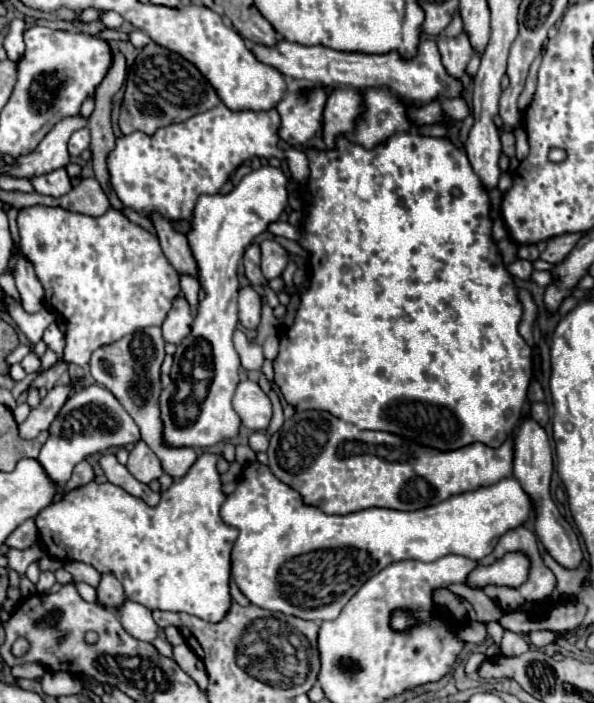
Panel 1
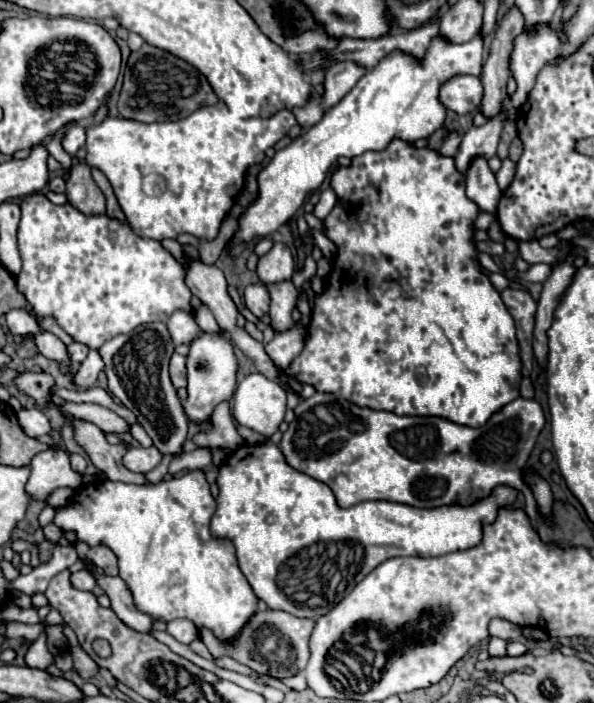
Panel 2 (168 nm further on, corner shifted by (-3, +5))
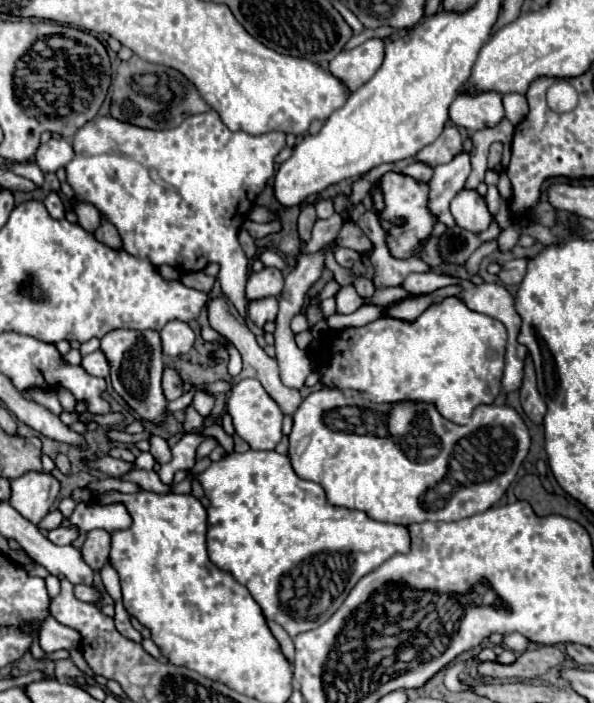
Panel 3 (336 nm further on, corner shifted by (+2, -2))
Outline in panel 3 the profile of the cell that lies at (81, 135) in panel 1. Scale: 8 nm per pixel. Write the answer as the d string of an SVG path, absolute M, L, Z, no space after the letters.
M51 138L45 144L39 144L35 152L35 164L41 168L43 174L55 172L57 168L67 166L67 162L73 158L73 146L65 138Z

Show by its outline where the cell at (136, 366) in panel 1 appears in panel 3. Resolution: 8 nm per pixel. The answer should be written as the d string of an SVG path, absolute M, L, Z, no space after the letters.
M111 330L101 338L101 350L111 364L111 384L115 392L141 416L145 422L161 422L167 414L167 400L161 390L163 352L161 338L155 330Z

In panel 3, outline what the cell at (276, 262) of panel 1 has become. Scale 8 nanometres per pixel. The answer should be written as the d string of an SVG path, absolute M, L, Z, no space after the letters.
M263 268L261 272L253 272L247 280L245 298L247 302L261 300L267 296L279 296L283 290L283 274L277 268Z

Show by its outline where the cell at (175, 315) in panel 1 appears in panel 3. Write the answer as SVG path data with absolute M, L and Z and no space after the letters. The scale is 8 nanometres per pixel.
M179 320L169 322L159 334L161 334L163 354L167 356L183 356L193 348L193 342L195 342L195 334L189 328L189 324Z

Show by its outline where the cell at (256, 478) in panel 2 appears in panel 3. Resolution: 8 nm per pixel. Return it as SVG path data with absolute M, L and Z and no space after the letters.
M247 450L243 454L233 452L233 454L227 454L219 462L211 462L211 466L205 472L195 474L195 480L203 486L205 496L207 496L211 504L207 508L207 550L211 562L219 570L225 570L225 572L233 574L233 578L251 592L251 596L255 598L255 602L261 606L265 618L281 624L291 638L295 638L297 634L313 630L313 628L321 626L323 622L327 622L335 614L335 610L341 606L341 602L347 598L349 590L359 582L359 578L363 578L369 572L373 572L377 566L381 566L393 554L397 554L397 552L409 552L409 532L407 532L405 526L377 522L377 520L367 518L363 512L347 510L347 508L337 508L337 506L329 504L325 500L323 488L319 484L315 484L315 482L299 478L295 474L293 466L291 466L291 460L287 456L283 456L283 454L277 454L277 452L257 452L257 450Z

